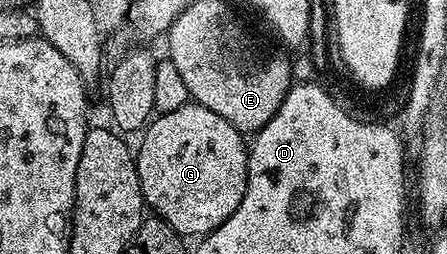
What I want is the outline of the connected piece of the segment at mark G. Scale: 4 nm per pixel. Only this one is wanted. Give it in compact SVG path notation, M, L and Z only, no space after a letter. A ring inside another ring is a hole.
M188 104L177 108L177 112L165 112L152 117L149 125L142 131L143 143L135 154L135 167L141 184L143 201L153 209L154 217L161 218L179 233L212 234L233 212L237 212L237 204L245 196L247 187L247 151L248 143L229 120L221 120L217 112L209 112L209 108L198 104Z

